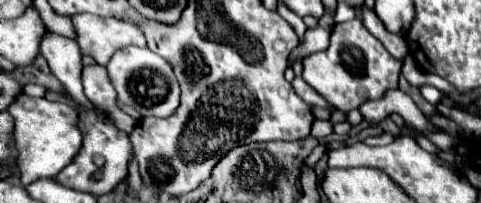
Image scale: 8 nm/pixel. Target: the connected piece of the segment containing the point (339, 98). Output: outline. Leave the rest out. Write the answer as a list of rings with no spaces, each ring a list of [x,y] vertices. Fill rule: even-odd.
[[[350,20],[332,28],[330,48],[304,58],[302,78],[312,86],[322,98],[326,98],[336,110],[350,112],[362,106],[366,100],[382,98],[390,88],[398,88],[398,74],[402,62],[392,58],[388,50],[376,40],[360,20]]]

